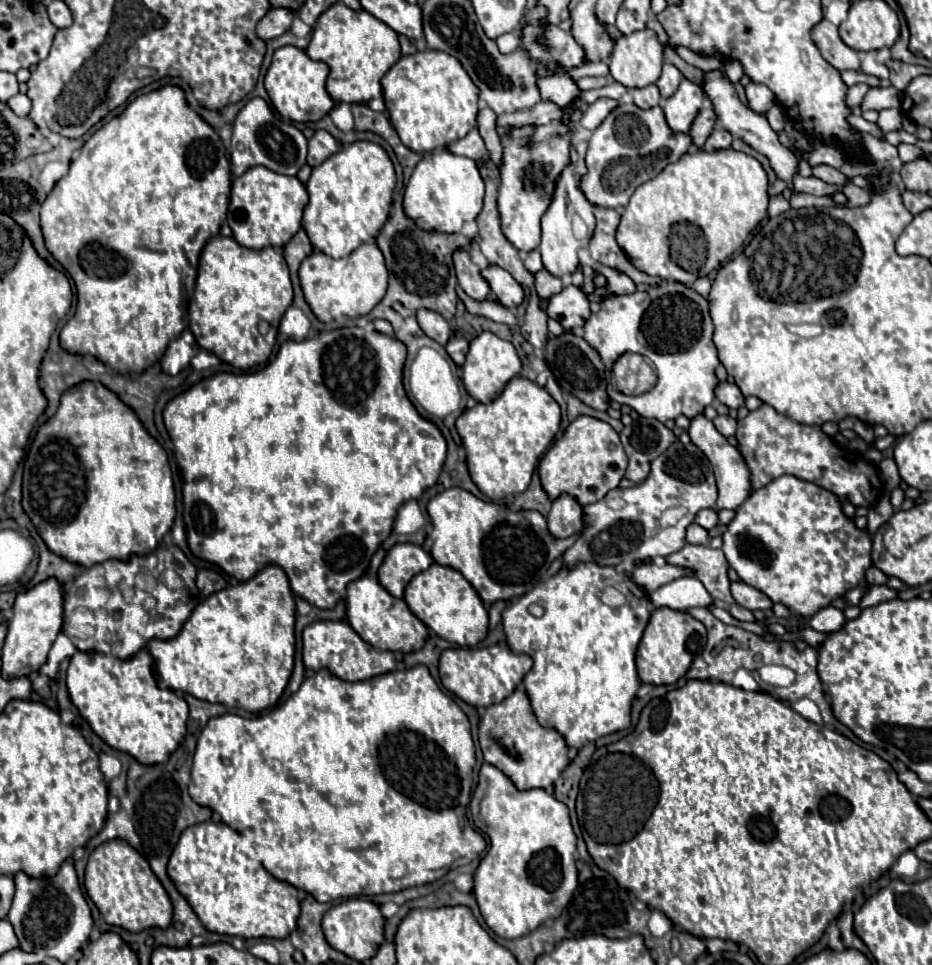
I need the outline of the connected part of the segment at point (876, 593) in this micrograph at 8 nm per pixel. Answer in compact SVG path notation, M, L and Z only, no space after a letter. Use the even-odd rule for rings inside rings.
M871 585L867 587L865 595L861 597L859 601L859 607L865 609L865 607L871 607L871 605L877 605L877 603L883 603L883 601L889 601L889 599L895 599L898 597L898 590L889 589L885 585Z

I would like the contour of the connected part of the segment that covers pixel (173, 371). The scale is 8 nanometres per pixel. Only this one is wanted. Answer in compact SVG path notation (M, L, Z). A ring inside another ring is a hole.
M185 329L175 341L169 343L165 355L161 357L161 369L169 375L177 375L189 365L189 361L199 353L199 345L189 329Z

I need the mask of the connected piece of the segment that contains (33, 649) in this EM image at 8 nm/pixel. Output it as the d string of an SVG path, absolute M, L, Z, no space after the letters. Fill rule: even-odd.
M49 577L39 585L35 585L33 589L19 593L13 609L15 613L7 625L9 629L7 629L5 645L1 649L5 679L31 675L33 671L39 671L39 667L47 661L47 653L55 643L63 625L63 587L55 577Z

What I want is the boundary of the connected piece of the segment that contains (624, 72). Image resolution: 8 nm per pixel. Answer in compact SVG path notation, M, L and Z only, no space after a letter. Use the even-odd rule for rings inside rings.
M649 29L617 39L609 57L611 77L627 89L653 85L661 75L661 65L663 47Z

